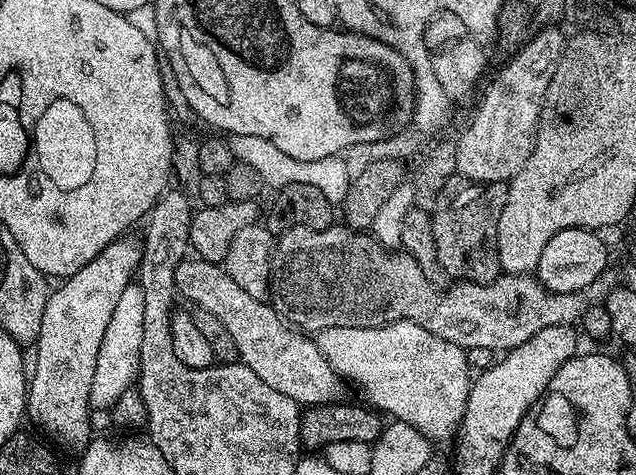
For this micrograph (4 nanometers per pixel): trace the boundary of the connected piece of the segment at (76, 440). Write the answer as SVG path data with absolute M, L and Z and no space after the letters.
M131 238L114 240L106 250L97 254L97 258L93 258L93 262L81 266L79 272L66 277L60 283L63 285L56 292L54 289L45 302L45 314L41 314L41 330L33 345L35 372L33 368L33 375L27 385L25 416L44 432L42 435L56 449L64 448L67 452L82 454L93 439L93 409L89 402L89 390L93 386L93 370L97 370L97 350L101 350L101 338L105 338L105 330L109 330L109 318L113 318L113 310L117 310L117 301L121 294L125 294L125 286L129 286L136 279L139 259L143 257L140 241L127 239Z

